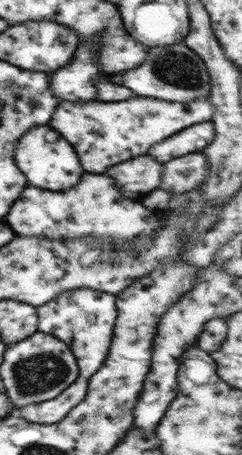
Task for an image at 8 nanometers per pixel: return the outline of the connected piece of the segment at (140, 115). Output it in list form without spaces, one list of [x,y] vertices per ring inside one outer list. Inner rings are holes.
[[[146,96],[130,98],[126,102],[61,102],[53,112],[50,126],[74,146],[86,172],[100,174],[108,166],[144,154],[152,144],[162,142],[192,124],[211,121],[214,110],[209,96],[196,98],[190,104],[168,104],[166,100]]]

